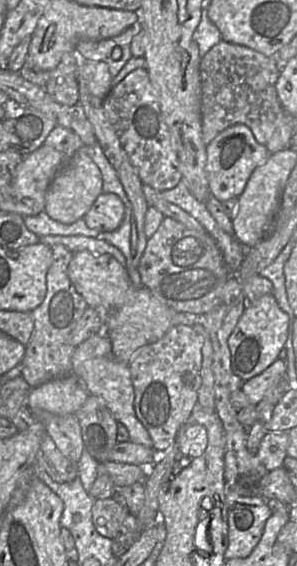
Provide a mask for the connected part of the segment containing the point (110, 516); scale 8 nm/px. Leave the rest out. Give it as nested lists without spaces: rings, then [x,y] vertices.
[[[114,498],[95,500],[92,508],[92,521],[100,535],[113,540],[121,533],[121,525],[128,514],[126,506]]]

